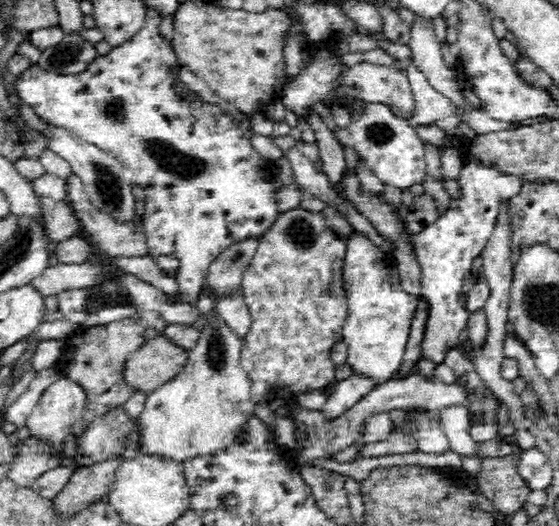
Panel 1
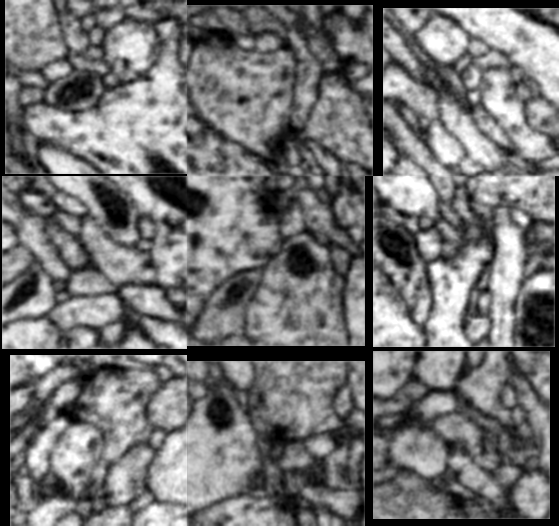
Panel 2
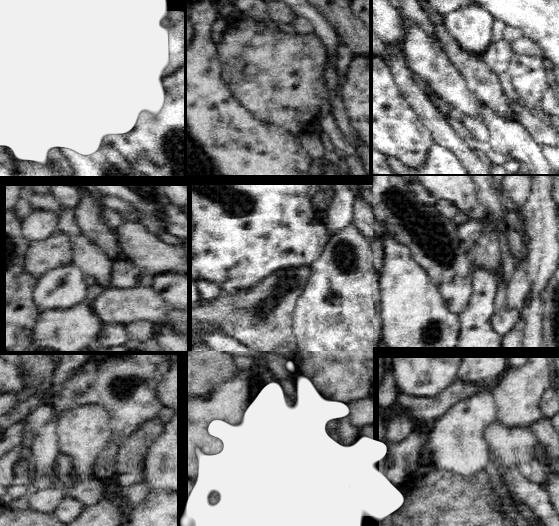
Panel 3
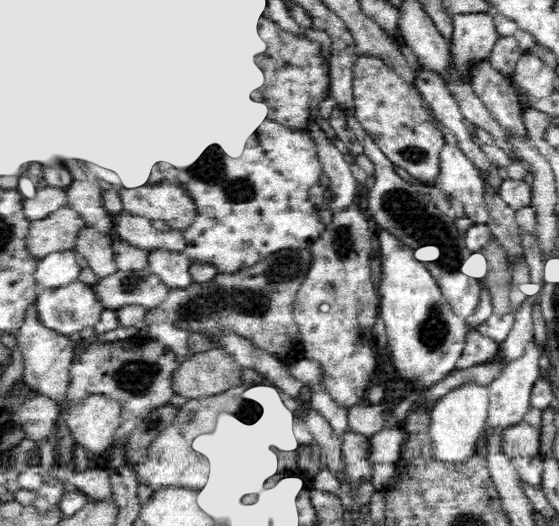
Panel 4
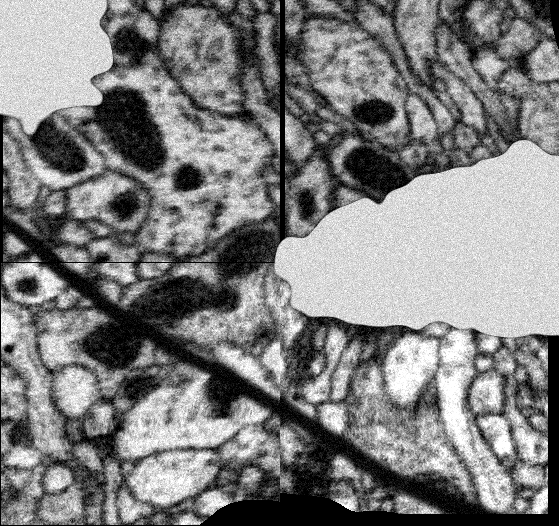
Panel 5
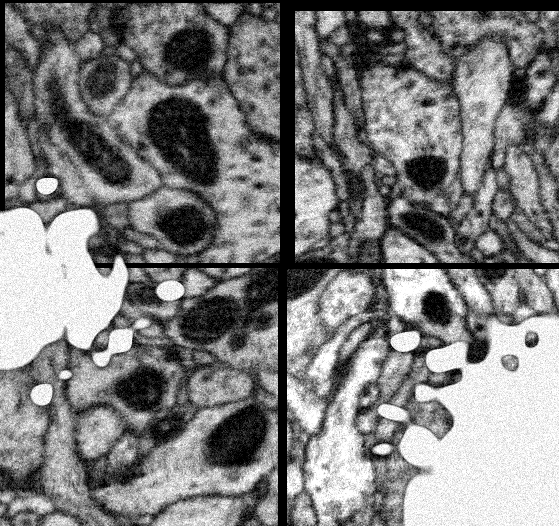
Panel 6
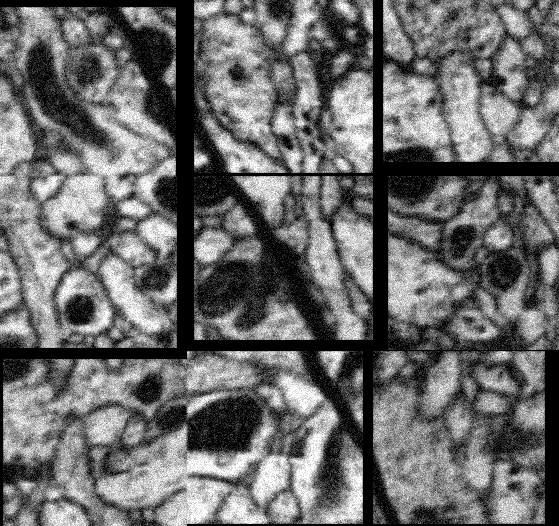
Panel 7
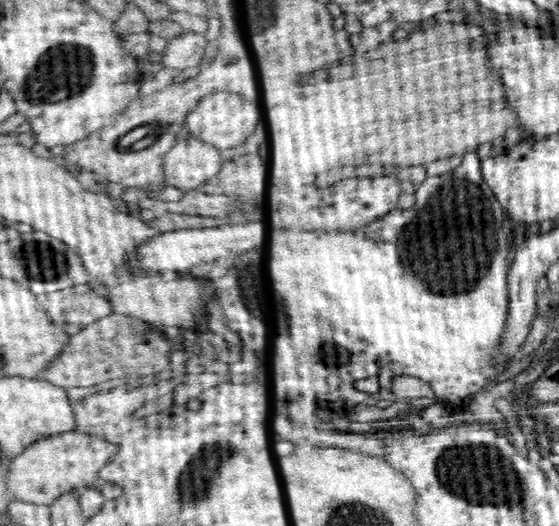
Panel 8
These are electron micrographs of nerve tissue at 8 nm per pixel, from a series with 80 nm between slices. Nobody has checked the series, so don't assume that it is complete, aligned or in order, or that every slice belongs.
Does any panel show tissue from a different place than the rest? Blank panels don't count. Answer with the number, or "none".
8

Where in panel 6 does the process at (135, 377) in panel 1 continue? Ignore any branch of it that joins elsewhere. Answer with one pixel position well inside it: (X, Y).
(214, 385)

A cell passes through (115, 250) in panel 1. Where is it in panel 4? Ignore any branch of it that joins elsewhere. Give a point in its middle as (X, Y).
(138, 231)

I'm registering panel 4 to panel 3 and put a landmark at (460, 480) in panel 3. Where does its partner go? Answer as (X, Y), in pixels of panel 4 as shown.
(454, 473)

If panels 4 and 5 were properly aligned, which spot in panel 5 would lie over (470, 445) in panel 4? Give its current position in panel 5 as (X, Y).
(426, 406)

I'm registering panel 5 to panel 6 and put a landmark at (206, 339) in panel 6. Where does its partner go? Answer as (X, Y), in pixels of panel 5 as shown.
(165, 324)

